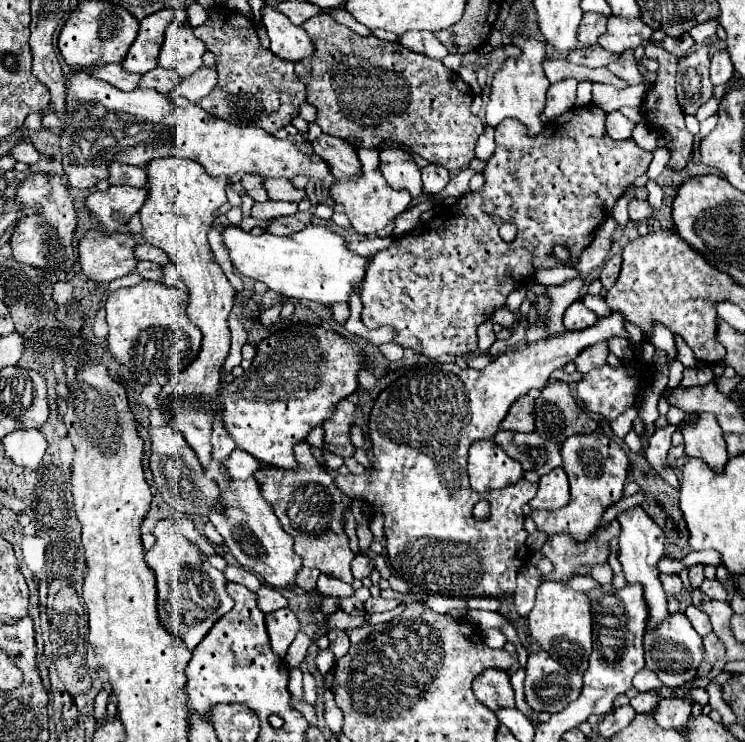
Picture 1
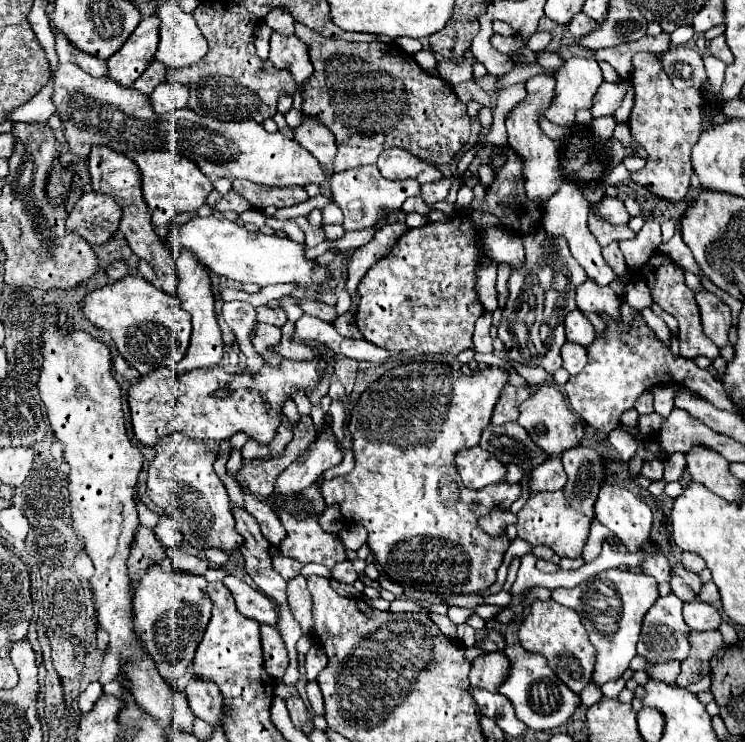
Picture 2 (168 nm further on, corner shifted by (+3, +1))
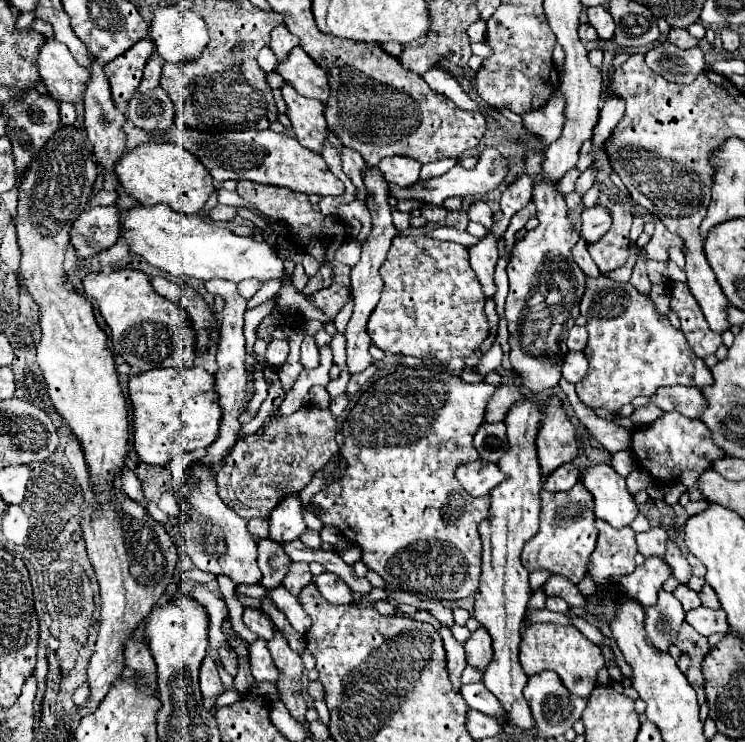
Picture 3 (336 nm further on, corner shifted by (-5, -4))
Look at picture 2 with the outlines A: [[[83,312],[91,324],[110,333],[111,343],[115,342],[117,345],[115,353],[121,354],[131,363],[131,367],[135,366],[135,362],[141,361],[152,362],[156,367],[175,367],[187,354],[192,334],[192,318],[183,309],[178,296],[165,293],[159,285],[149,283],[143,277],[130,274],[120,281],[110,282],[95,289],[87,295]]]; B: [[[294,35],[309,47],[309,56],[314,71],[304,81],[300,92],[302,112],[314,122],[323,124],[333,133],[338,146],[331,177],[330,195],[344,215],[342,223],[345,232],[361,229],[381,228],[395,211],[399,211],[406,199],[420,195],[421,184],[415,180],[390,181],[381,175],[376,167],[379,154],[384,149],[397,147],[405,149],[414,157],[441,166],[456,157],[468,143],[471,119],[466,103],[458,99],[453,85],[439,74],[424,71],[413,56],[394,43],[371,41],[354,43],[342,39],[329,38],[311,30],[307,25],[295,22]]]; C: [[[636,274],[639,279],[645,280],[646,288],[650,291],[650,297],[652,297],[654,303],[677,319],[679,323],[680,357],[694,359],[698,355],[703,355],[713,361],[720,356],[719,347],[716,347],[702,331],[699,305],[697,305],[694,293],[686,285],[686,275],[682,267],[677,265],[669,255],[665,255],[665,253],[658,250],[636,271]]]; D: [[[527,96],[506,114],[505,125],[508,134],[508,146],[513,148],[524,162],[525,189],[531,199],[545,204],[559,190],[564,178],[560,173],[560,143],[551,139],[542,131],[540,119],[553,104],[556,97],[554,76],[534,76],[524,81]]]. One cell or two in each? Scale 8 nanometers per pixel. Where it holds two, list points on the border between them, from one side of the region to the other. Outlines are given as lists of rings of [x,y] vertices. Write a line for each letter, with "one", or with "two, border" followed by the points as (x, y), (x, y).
A: one
B: two, border (375, 164), (369, 163), (334, 172)
C: one
D: one

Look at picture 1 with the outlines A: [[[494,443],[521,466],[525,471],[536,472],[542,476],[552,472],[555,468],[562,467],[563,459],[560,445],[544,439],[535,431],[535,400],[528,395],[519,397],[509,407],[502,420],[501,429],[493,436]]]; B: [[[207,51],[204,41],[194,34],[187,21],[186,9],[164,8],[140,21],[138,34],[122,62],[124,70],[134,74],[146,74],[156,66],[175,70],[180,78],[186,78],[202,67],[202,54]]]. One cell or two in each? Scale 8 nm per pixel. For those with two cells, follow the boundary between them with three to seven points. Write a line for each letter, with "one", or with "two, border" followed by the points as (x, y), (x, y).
A: two, border (501, 429), (518, 431), (534, 432)
B: two, border (186, 21), (173, 21), (165, 29), (157, 58), (159, 65)

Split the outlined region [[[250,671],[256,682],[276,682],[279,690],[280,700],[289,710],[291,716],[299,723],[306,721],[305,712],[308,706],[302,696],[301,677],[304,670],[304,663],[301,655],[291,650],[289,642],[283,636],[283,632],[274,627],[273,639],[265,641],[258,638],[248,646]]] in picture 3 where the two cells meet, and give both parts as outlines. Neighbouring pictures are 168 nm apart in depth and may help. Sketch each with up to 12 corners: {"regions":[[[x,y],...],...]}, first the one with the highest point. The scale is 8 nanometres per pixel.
{"regions":[[[274,627],[266,649],[277,667],[280,700],[299,723],[308,706],[301,694],[301,655]],[[258,638],[248,646],[256,682],[276,682],[277,667]]]}

